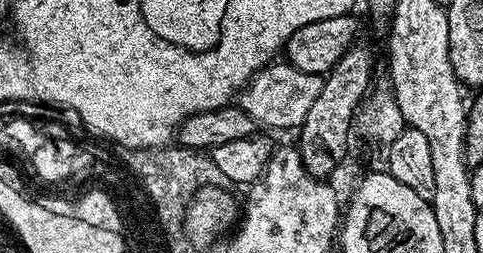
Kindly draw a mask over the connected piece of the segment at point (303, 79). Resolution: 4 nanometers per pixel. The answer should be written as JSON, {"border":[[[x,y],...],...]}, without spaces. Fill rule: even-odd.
{"border":[[[269,63],[255,73],[251,81],[240,90],[238,104],[246,115],[255,119],[257,126],[295,130],[309,114],[314,99],[321,94],[324,77],[319,73],[298,71],[298,67],[287,63],[276,64]]]}

